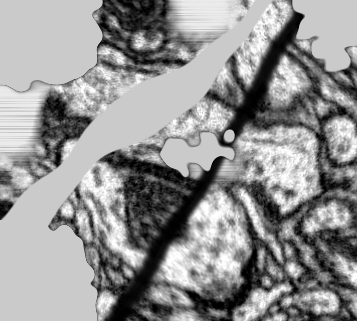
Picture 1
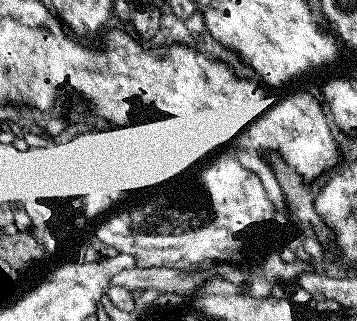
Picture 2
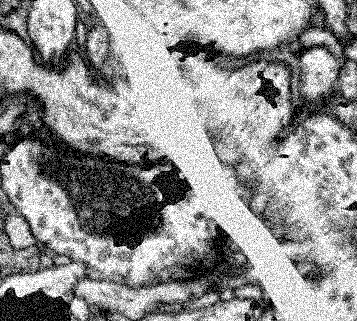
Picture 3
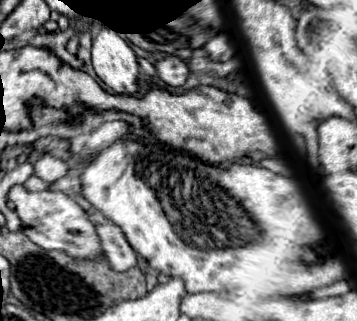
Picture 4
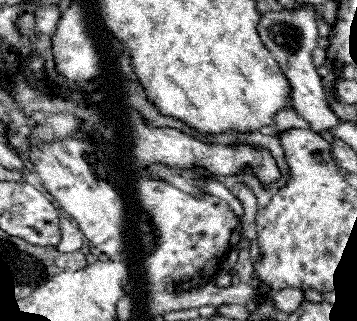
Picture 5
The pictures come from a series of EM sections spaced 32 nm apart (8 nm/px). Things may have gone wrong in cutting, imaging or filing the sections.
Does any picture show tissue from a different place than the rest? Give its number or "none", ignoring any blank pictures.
none

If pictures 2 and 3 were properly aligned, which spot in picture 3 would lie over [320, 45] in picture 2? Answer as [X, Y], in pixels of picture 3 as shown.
[284, 2]

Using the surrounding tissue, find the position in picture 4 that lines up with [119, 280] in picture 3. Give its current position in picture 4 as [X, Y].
[219, 288]

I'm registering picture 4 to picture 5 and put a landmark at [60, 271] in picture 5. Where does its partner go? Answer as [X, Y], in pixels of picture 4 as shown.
[119, 299]

